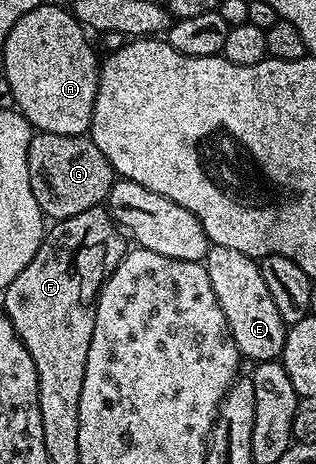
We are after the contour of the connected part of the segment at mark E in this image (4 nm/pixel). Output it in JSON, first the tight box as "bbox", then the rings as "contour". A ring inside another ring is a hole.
{"bbox":[202,244,286,362],"contour":[[[217,244],[209,247],[202,263],[206,274],[210,274],[214,298],[218,298],[222,314],[226,314],[230,334],[238,346],[241,357],[245,361],[252,360],[251,362],[277,359],[284,349],[286,325],[282,314],[278,314],[278,306],[274,306],[274,298],[270,298],[270,289],[262,279],[259,263],[253,257],[241,254],[230,246]]]}

